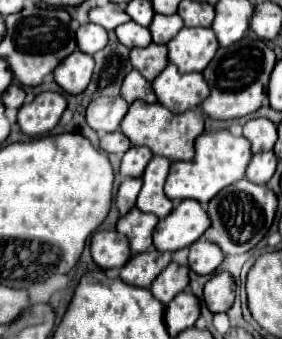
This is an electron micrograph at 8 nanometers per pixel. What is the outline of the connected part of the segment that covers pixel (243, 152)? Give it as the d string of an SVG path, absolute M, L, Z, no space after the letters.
M228 130L204 132L196 138L196 156L188 162L172 162L166 180L166 196L174 202L192 198L200 204L208 204L222 188L244 178L244 170L252 158L250 144L244 136L234 136Z

